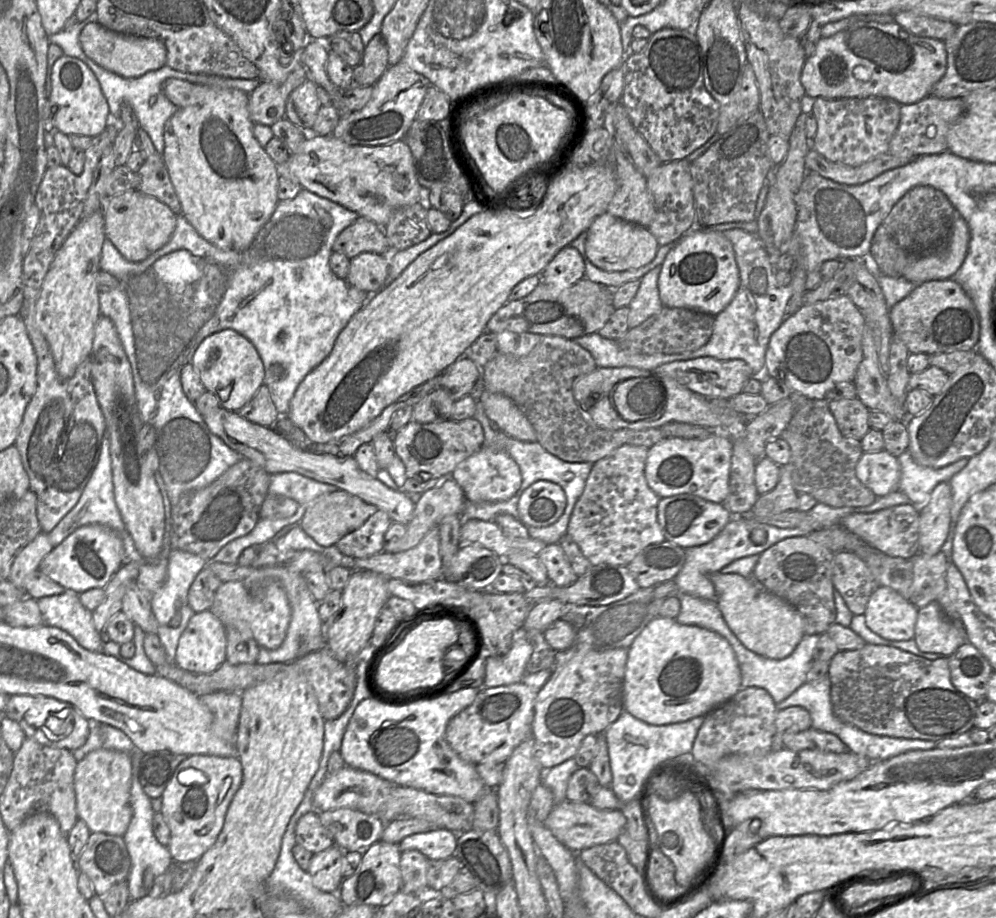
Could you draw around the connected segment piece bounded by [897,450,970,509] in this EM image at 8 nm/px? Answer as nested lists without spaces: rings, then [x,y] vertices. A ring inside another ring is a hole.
[[[908,450],[897,457],[901,468],[898,490],[902,491],[918,509],[923,509],[933,489],[941,482],[949,482],[969,462],[962,458],[943,468],[930,468],[914,461]]]

